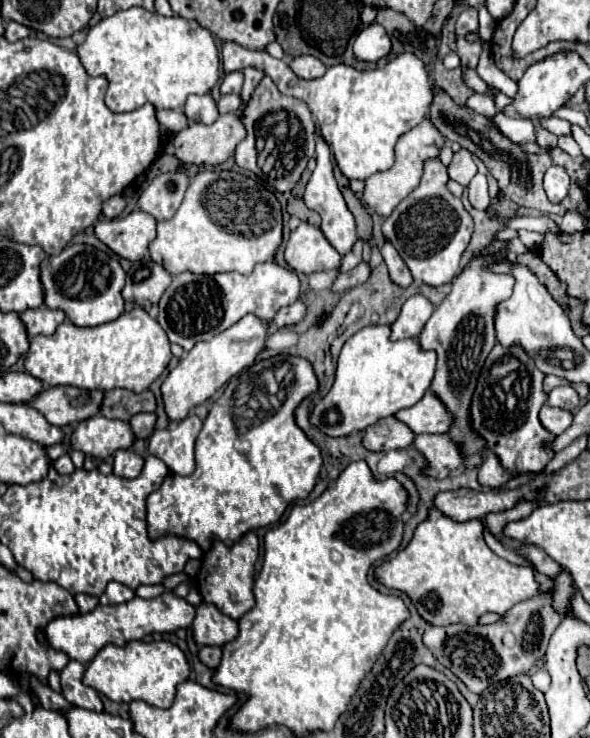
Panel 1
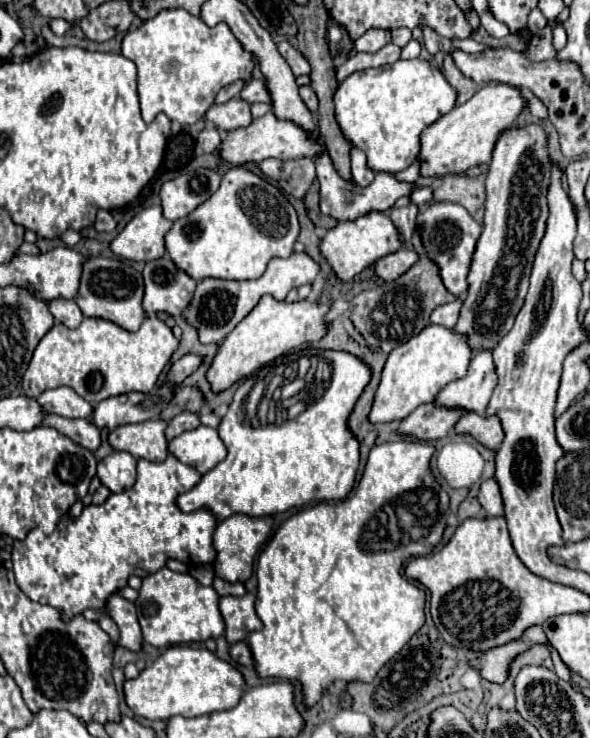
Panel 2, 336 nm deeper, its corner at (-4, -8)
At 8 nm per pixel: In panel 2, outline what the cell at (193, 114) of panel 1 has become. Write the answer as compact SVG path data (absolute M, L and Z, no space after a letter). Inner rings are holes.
M239 96L237 98L231 98L229 102L225 104L213 104L205 118L215 124L215 128L219 130L235 130L235 128L243 128L247 124L251 124L251 112L249 112L249 102L241 100Z

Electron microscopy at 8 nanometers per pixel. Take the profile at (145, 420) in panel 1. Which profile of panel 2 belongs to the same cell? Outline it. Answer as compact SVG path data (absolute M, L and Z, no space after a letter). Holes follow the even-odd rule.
M181 412L179 416L175 416L169 424L167 424L167 430L165 430L165 438L167 440L173 440L175 436L187 432L187 430L193 430L199 426L199 416L193 414L193 412Z

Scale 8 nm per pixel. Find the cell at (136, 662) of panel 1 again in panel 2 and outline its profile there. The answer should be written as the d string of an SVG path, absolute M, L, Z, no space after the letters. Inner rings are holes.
M169 646L153 664L149 664L143 672L139 672L137 678L125 680L123 682L123 692L125 692L125 702L127 706L137 714L147 720L169 720L171 716L185 716L185 718L195 718L203 714L211 714L217 710L227 710L233 708L239 698L243 696L243 676L241 672L219 660L213 652L207 648L189 648L189 646Z

